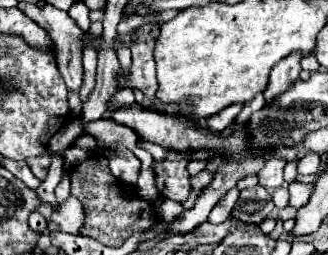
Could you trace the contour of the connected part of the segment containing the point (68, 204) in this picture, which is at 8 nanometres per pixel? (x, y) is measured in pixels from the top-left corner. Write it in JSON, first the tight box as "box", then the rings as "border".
{"box":[47,197,85,235],"border":[[[69,197],[65,203],[57,205],[53,215],[47,219],[49,231],[65,231],[71,235],[77,235],[85,227],[85,209],[79,203],[79,199]]]}

